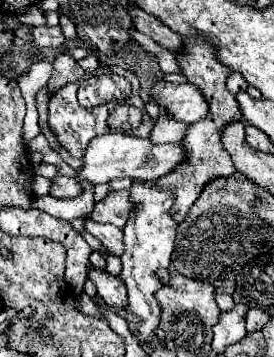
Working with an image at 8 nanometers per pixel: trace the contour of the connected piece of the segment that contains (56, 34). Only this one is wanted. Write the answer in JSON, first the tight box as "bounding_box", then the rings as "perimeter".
{"bounding_box":[31,25,65,47],"perimeter":[[[55,25],[55,27],[33,27],[31,33],[33,33],[35,45],[39,45],[39,47],[61,47],[65,43],[61,25]]]}

